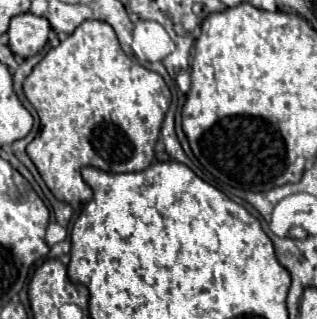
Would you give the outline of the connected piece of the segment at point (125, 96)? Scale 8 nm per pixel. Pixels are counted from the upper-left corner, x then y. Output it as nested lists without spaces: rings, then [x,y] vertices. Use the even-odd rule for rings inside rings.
[[[84,21],[58,47],[50,49],[46,57],[32,69],[24,81],[24,95],[34,105],[42,131],[26,147],[28,157],[36,165],[48,189],[58,201],[88,203],[92,199],[90,187],[82,181],[80,169],[90,165],[106,173],[142,171],[154,161],[154,147],[158,141],[158,127],[170,105],[170,89],[166,81],[144,69],[136,59],[126,55],[116,39],[114,29],[104,21]]]

